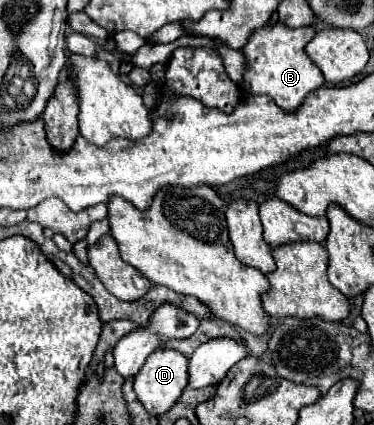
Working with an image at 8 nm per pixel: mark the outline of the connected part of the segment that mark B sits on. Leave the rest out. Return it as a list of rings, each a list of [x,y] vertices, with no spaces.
[[[282,22],[266,24],[264,28],[252,32],[248,44],[240,50],[246,58],[244,82],[250,86],[252,94],[268,94],[278,106],[282,106],[282,110],[292,112],[302,104],[308,92],[320,88],[324,84],[324,76],[304,54],[304,46],[314,34],[312,26],[290,30],[290,26],[282,26]]]

